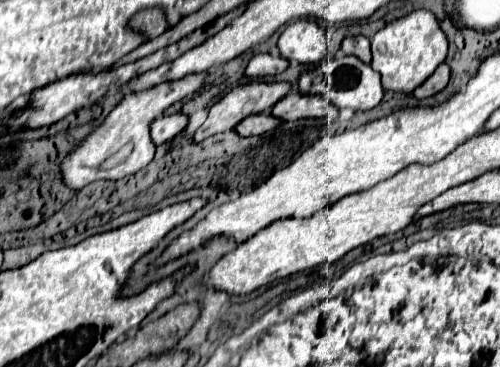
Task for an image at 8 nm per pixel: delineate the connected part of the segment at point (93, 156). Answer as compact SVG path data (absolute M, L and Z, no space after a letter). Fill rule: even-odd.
M208 72L190 74L190 78L162 82L158 86L152 86L150 90L126 92L122 100L112 108L112 112L102 120L102 124L94 128L84 140L80 140L68 152L68 156L64 156L64 160L60 162L60 174L62 174L64 186L70 190L80 190L86 184L96 180L120 180L124 176L130 176L142 170L154 158L154 152L156 152L156 146L150 140L150 130L148 130L150 122L158 118L170 104L200 90L206 78L208 78Z

